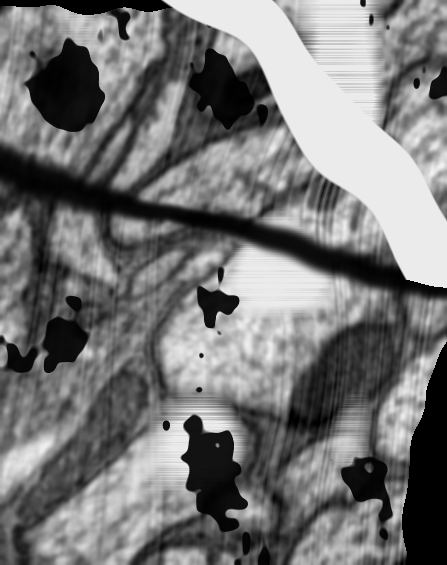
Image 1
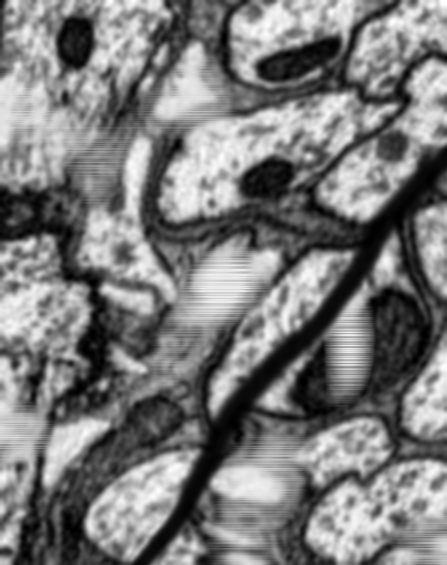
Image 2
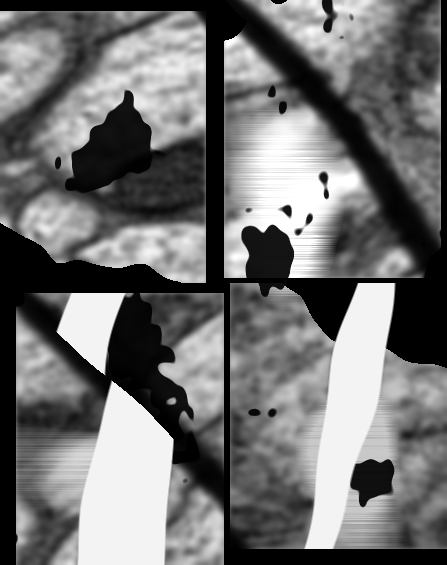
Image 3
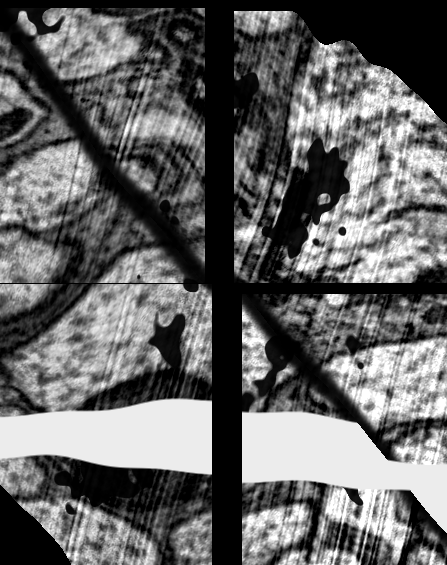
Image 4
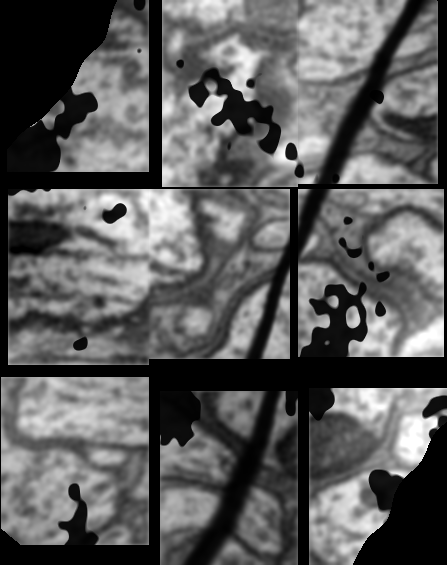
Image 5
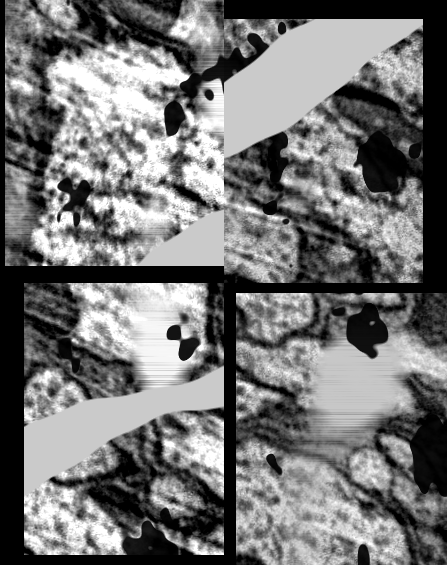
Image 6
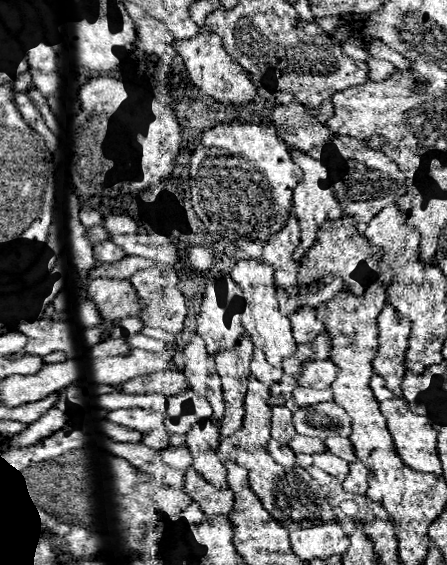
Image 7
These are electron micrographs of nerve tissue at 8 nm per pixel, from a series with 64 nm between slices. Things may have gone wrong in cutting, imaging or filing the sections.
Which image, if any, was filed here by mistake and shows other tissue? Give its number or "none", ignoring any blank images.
7

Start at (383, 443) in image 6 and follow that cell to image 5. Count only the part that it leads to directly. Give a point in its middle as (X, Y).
(277, 234)

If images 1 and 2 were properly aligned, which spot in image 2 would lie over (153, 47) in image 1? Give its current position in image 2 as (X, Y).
(159, 14)

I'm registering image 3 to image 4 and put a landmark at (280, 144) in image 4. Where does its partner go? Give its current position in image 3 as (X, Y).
(401, 128)

